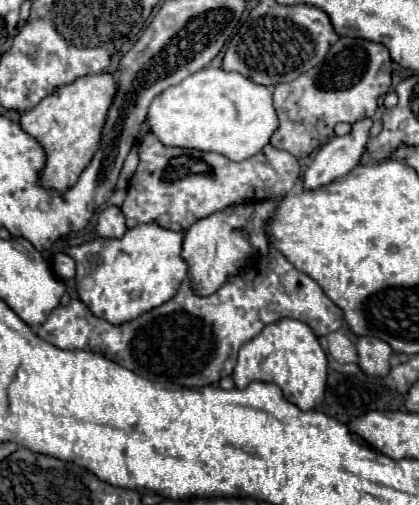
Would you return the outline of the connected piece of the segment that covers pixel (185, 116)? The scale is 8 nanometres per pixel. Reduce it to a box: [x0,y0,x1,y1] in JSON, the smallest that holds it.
[147,66,279,162]

